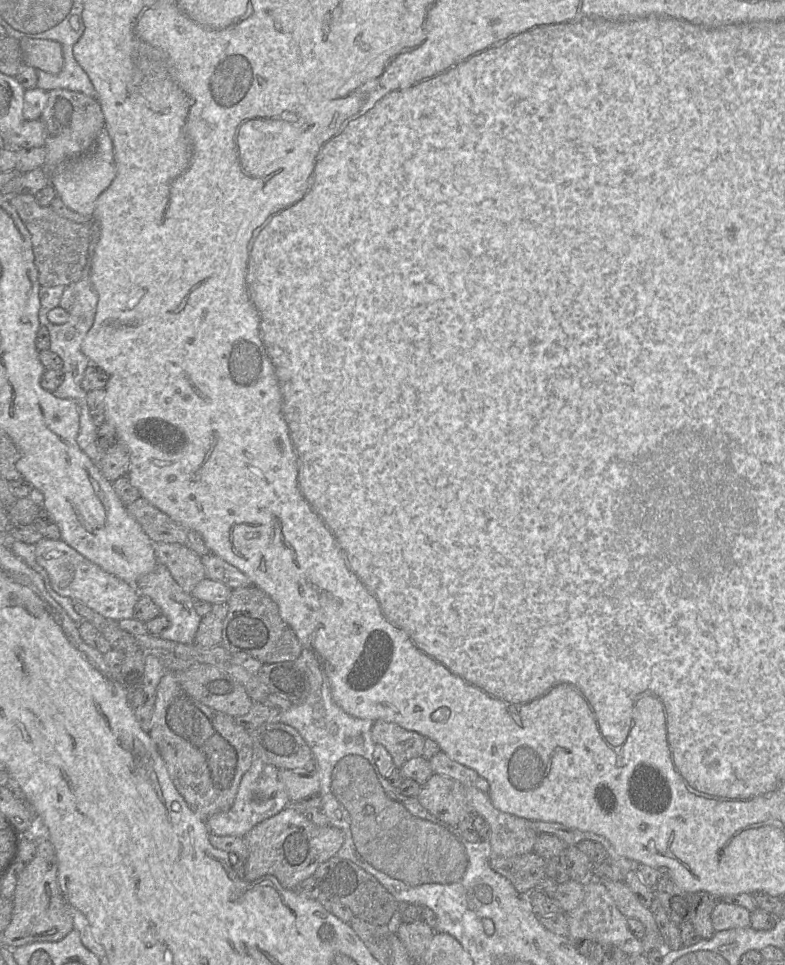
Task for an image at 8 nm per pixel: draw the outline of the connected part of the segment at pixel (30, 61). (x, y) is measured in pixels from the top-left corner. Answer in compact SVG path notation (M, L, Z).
M22 38L20 50L25 65L50 74L59 73L64 65L62 46L55 40Z

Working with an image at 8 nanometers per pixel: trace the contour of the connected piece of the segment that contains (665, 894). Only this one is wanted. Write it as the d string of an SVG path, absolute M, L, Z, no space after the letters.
M663 874L654 891L668 918L676 926L691 922L703 940L714 935L712 912L718 902L714 896L703 891L689 893Z

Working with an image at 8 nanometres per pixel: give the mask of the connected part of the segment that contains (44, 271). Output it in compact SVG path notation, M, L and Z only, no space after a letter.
M20 193L9 202L30 233L40 285L69 286L78 282L87 263L91 225L75 223L59 216L50 206L40 206L34 195Z

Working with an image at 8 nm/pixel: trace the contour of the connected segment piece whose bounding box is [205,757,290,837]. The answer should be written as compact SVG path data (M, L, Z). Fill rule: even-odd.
M254 757L250 768L243 775L231 807L208 818L206 822L211 834L217 836L243 837L258 823L276 815L289 804L284 785L278 778L279 769Z

